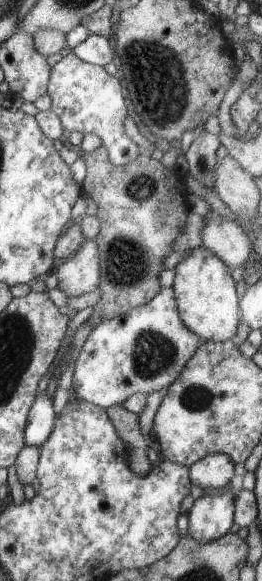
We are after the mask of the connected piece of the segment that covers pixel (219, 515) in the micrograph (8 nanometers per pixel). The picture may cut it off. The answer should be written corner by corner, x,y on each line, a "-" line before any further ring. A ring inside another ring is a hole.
226,486
222,494
197,498
187,513
187,533
196,542
210,542
225,532
233,523
236,490

